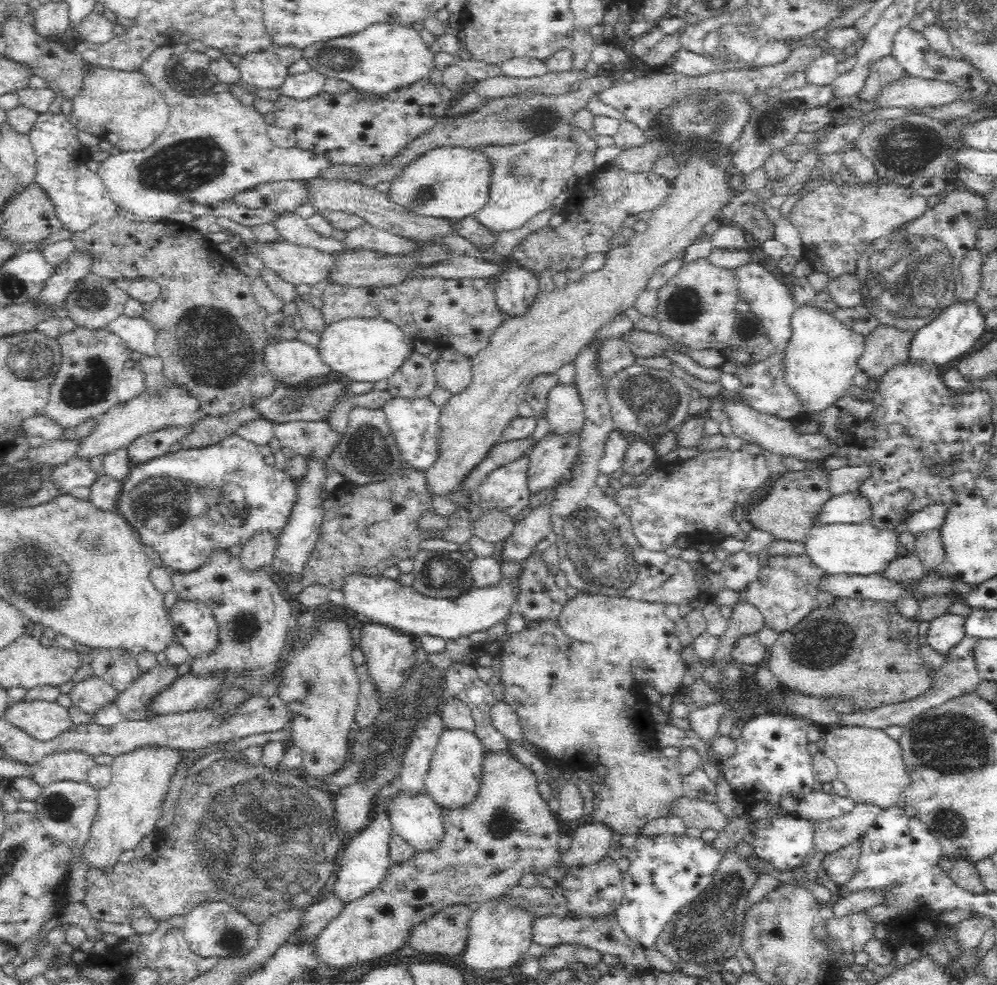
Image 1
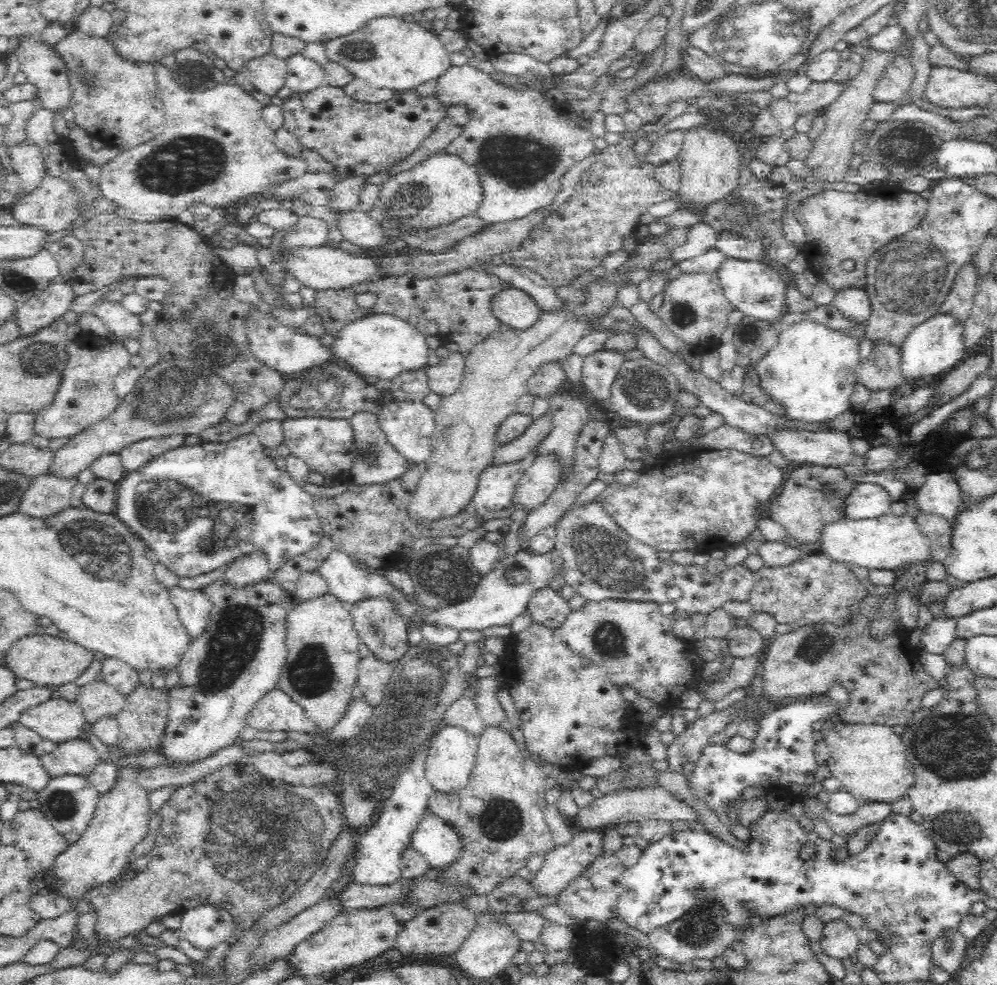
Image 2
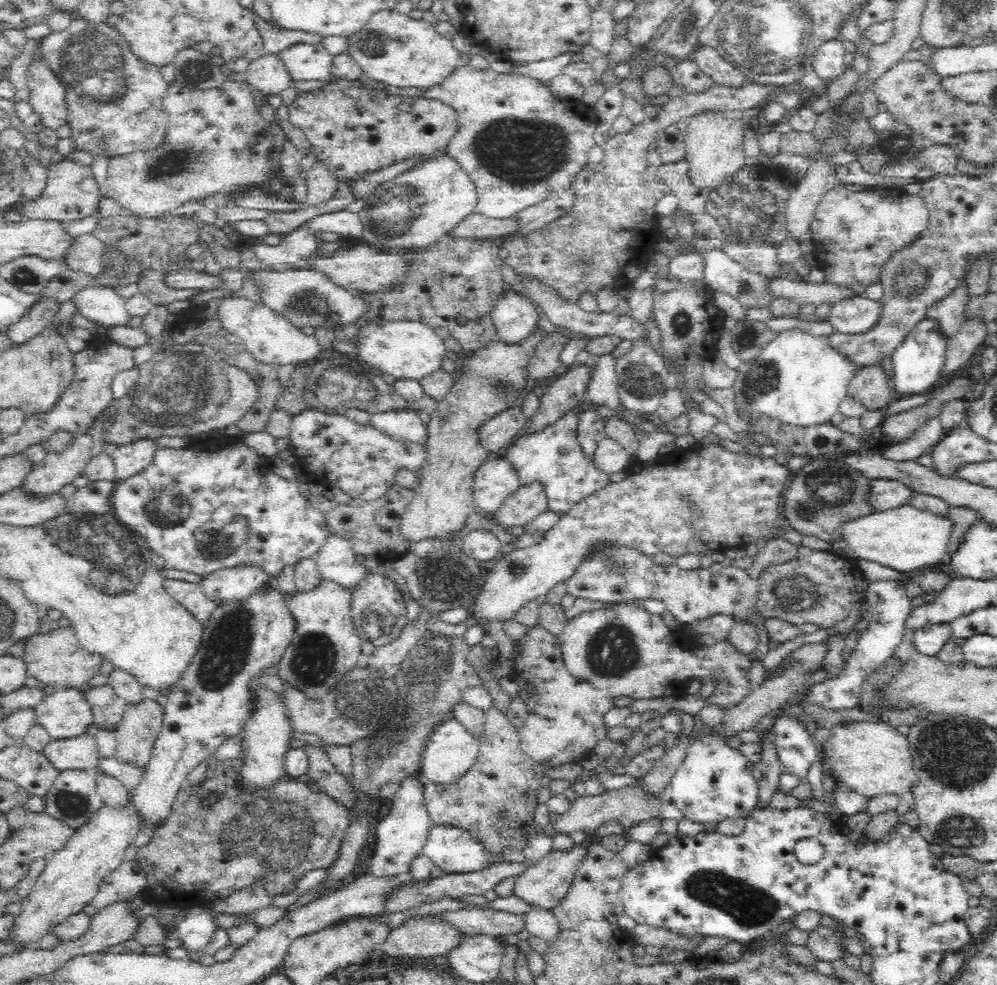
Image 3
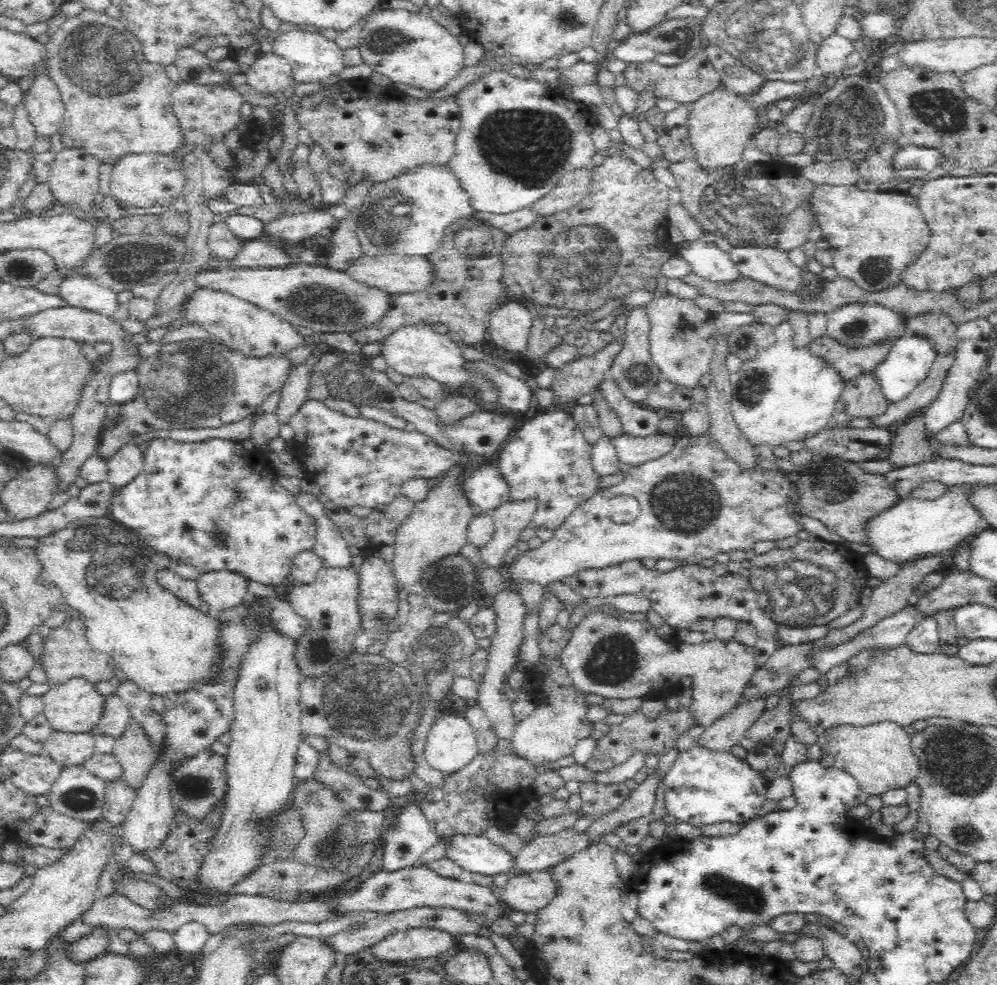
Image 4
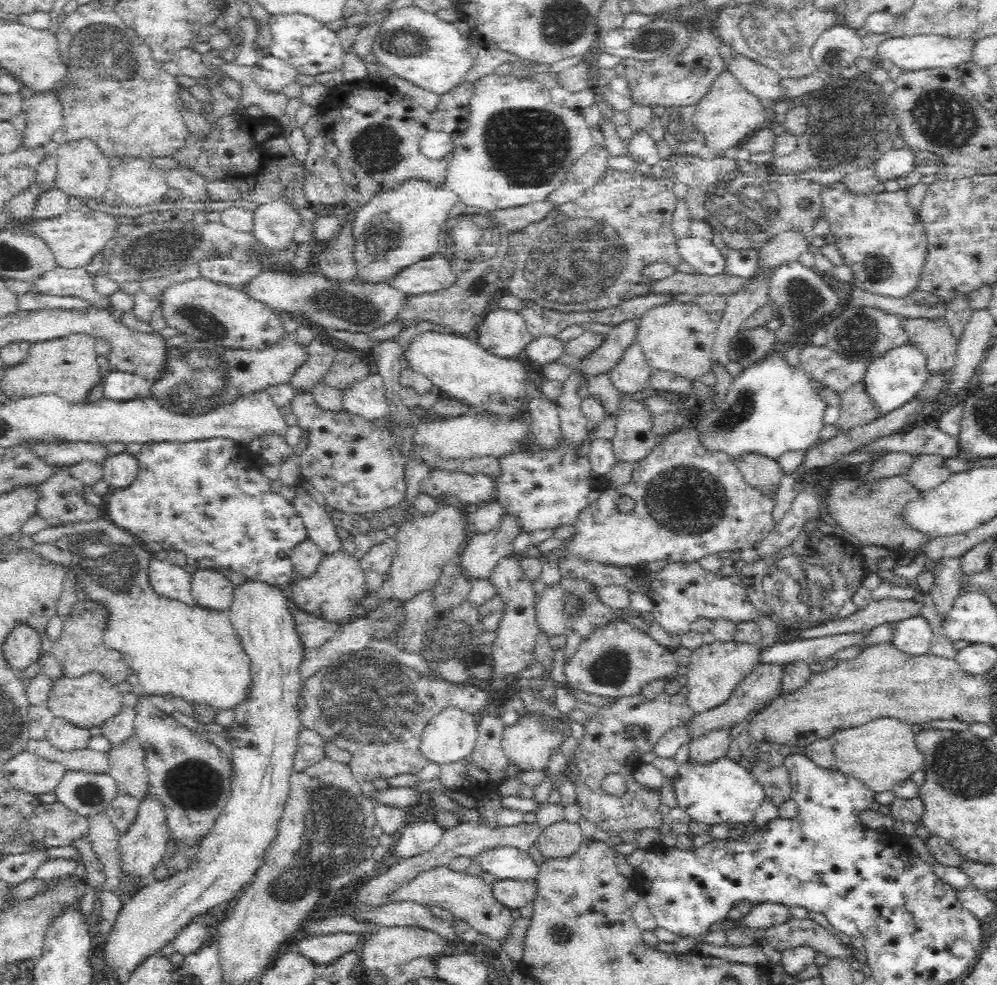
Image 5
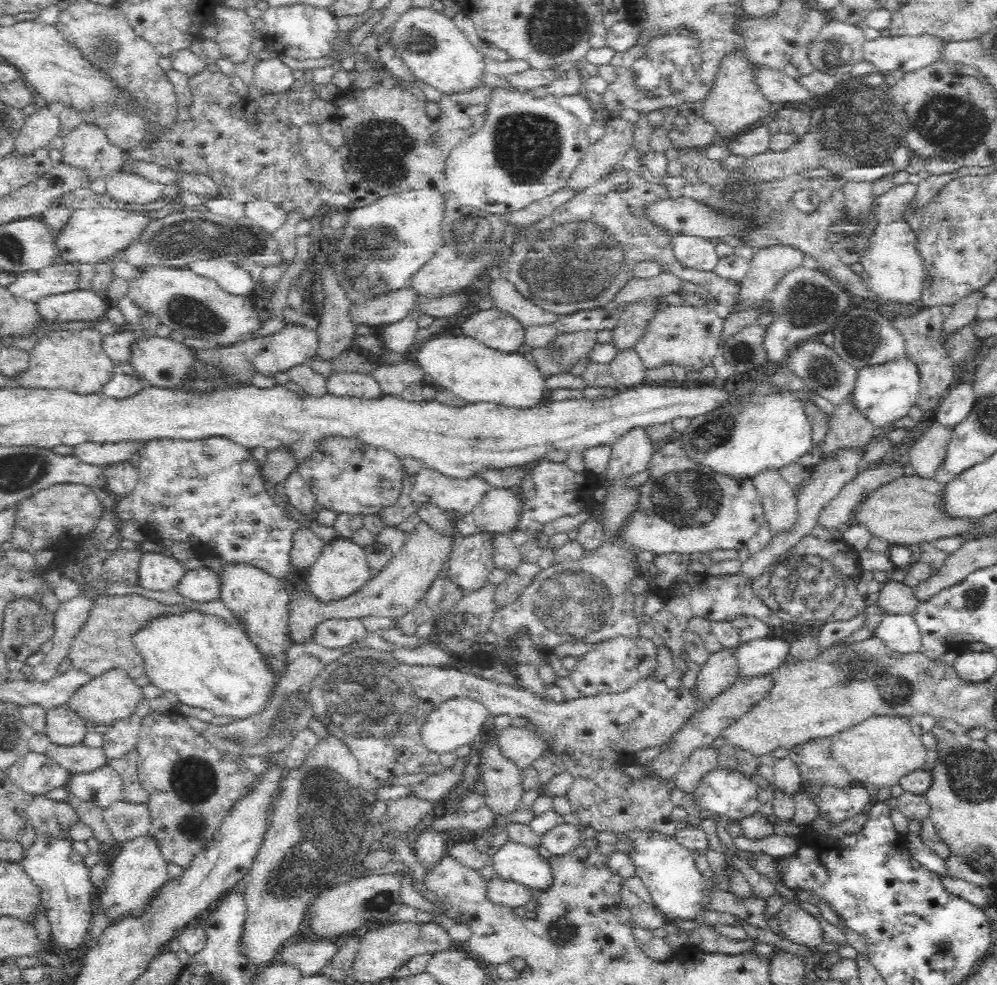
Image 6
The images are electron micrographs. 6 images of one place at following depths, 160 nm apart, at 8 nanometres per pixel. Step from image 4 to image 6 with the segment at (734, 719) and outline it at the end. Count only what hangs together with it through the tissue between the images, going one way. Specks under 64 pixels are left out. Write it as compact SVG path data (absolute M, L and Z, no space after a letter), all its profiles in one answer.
M709 745L703 749L696 749L696 752L686 760L673 777L675 782L673 788L680 791L684 796L688 794L696 795L705 776L717 769L718 753L716 752L717 749Z

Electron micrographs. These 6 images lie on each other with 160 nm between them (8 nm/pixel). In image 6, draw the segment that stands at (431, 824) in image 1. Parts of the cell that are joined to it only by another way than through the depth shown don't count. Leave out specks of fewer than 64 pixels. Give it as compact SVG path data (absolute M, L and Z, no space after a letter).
M509 841L495 854L494 872L503 880L526 886L536 895L554 888L554 870L537 850Z

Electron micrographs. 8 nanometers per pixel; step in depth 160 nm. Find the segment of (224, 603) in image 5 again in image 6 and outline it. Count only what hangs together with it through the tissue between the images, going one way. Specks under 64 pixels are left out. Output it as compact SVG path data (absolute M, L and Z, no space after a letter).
M202 566L194 570L186 570L180 576L180 580L176 580L176 586L172 586L171 590L188 600L210 602L219 598L218 584L218 574Z

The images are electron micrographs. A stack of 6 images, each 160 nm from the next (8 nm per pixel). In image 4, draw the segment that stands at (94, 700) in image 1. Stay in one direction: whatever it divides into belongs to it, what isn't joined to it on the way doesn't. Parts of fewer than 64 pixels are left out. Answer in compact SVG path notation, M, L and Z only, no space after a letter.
M110 695L107 697L105 714L98 722L97 732L115 739L120 738L132 720L127 704L118 695Z

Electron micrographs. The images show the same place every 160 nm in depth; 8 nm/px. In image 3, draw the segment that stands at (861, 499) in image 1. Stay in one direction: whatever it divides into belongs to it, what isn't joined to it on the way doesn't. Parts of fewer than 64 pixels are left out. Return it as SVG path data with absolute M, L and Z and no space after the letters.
M873 480L872 501L876 504L876 511L902 506L913 494L914 490L899 480Z

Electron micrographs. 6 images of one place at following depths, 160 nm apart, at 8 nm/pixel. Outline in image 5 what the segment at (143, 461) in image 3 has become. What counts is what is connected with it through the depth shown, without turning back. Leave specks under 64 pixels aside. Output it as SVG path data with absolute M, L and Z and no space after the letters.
M127 452L112 455L101 466L103 480L115 489L123 489L130 486L139 474L137 459Z

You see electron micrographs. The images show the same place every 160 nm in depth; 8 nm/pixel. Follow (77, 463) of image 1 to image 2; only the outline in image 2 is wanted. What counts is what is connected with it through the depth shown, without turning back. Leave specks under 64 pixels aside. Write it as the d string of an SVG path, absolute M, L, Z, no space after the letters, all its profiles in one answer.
M40 475L26 482L26 488L14 508L14 513L34 520L50 518L70 507L70 493L77 482L56 480Z

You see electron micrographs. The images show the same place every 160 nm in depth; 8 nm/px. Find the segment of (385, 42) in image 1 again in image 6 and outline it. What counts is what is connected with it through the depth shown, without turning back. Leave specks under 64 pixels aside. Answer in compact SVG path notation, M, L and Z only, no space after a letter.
M412 6L392 25L390 41L401 53L410 70L424 83L443 94L470 92L484 84L484 54L460 31L452 18L430 8Z

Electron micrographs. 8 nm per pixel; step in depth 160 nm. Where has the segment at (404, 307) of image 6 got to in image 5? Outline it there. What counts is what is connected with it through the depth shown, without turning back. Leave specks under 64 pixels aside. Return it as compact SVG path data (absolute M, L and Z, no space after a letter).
M263 270L249 284L248 294L264 303L276 313L287 312L293 315L304 314L306 319L322 327L364 332L369 334L375 329L397 321L400 310L406 304L409 295L390 284L358 285L354 281L342 286L328 285L326 278L315 270L303 273L279 273Z

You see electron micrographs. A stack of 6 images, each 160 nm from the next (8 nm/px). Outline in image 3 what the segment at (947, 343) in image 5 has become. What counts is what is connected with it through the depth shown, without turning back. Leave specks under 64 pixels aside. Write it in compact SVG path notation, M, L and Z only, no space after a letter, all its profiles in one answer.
M958 285L946 298L926 308L924 320L936 322L940 335L945 340L955 338L966 322L962 306L969 297L966 294L966 285Z

